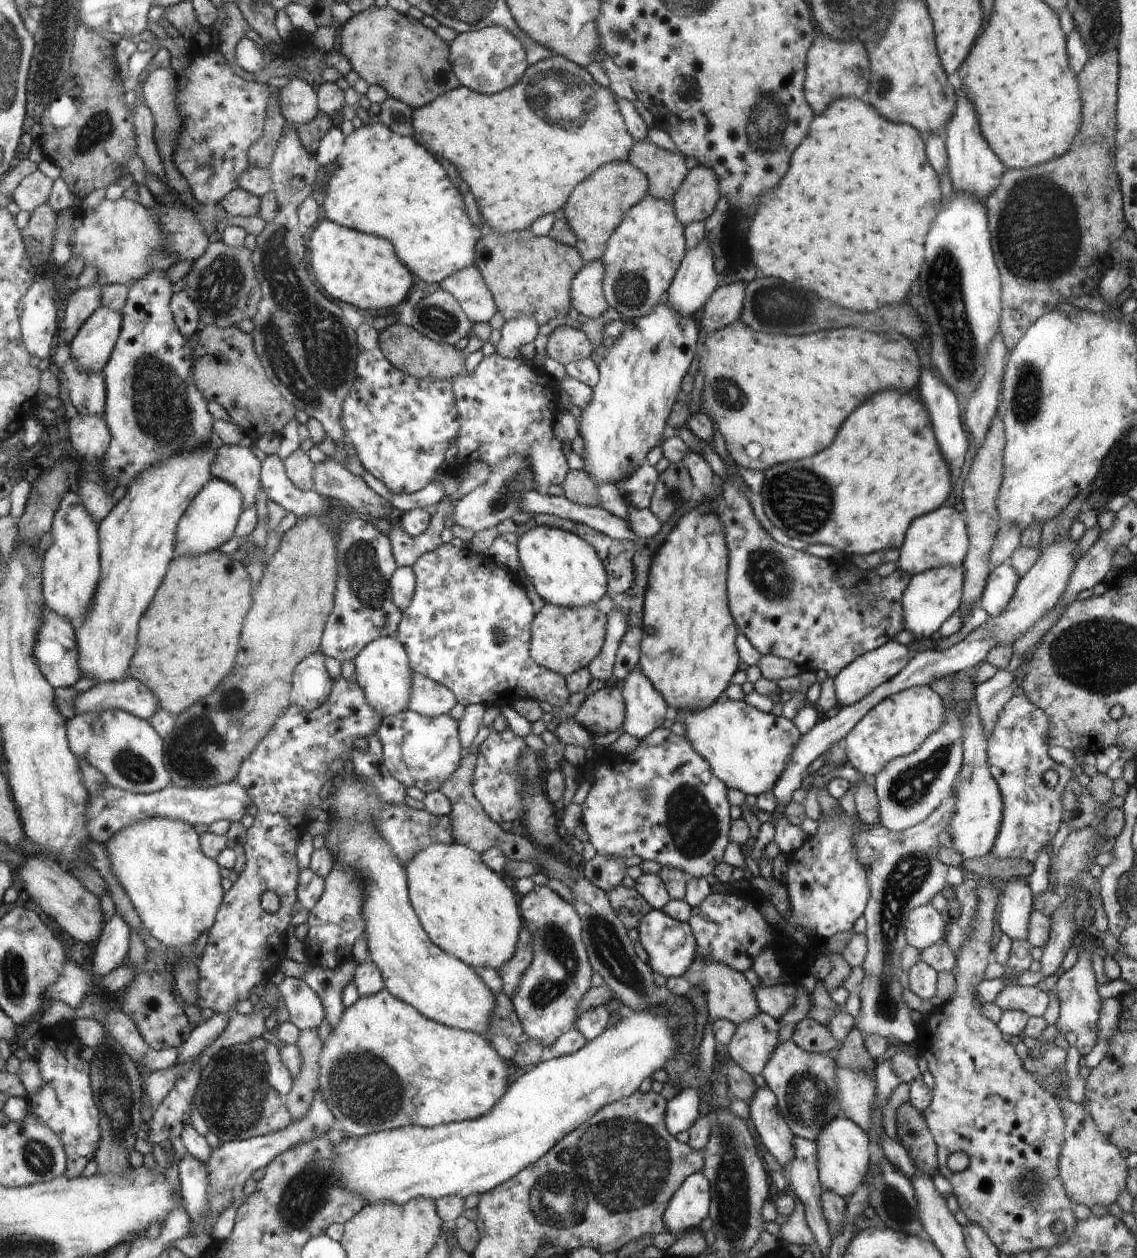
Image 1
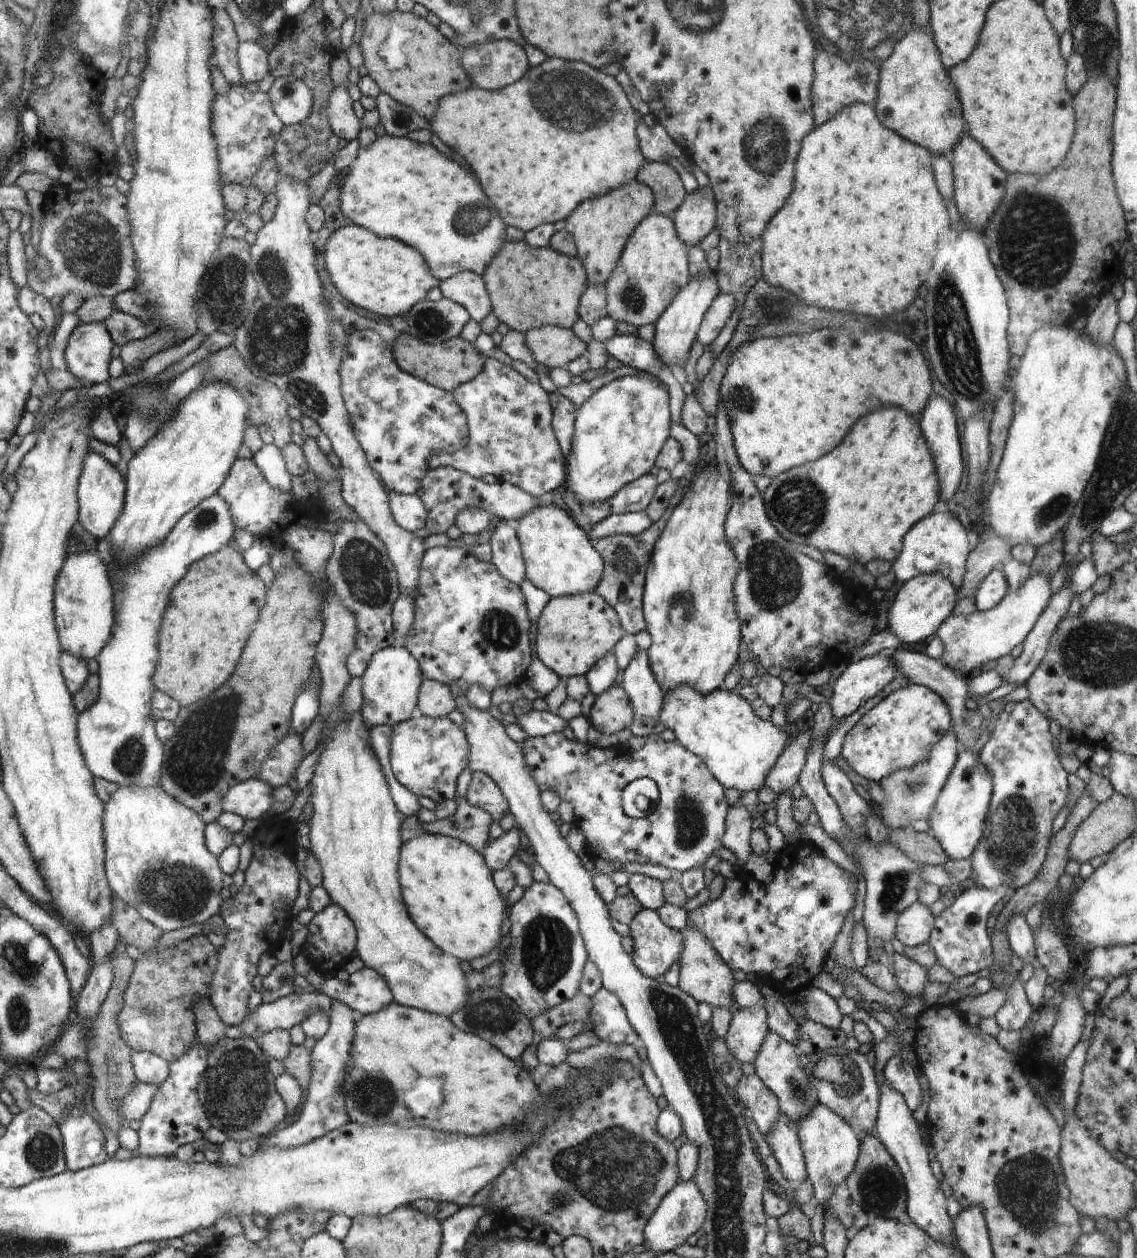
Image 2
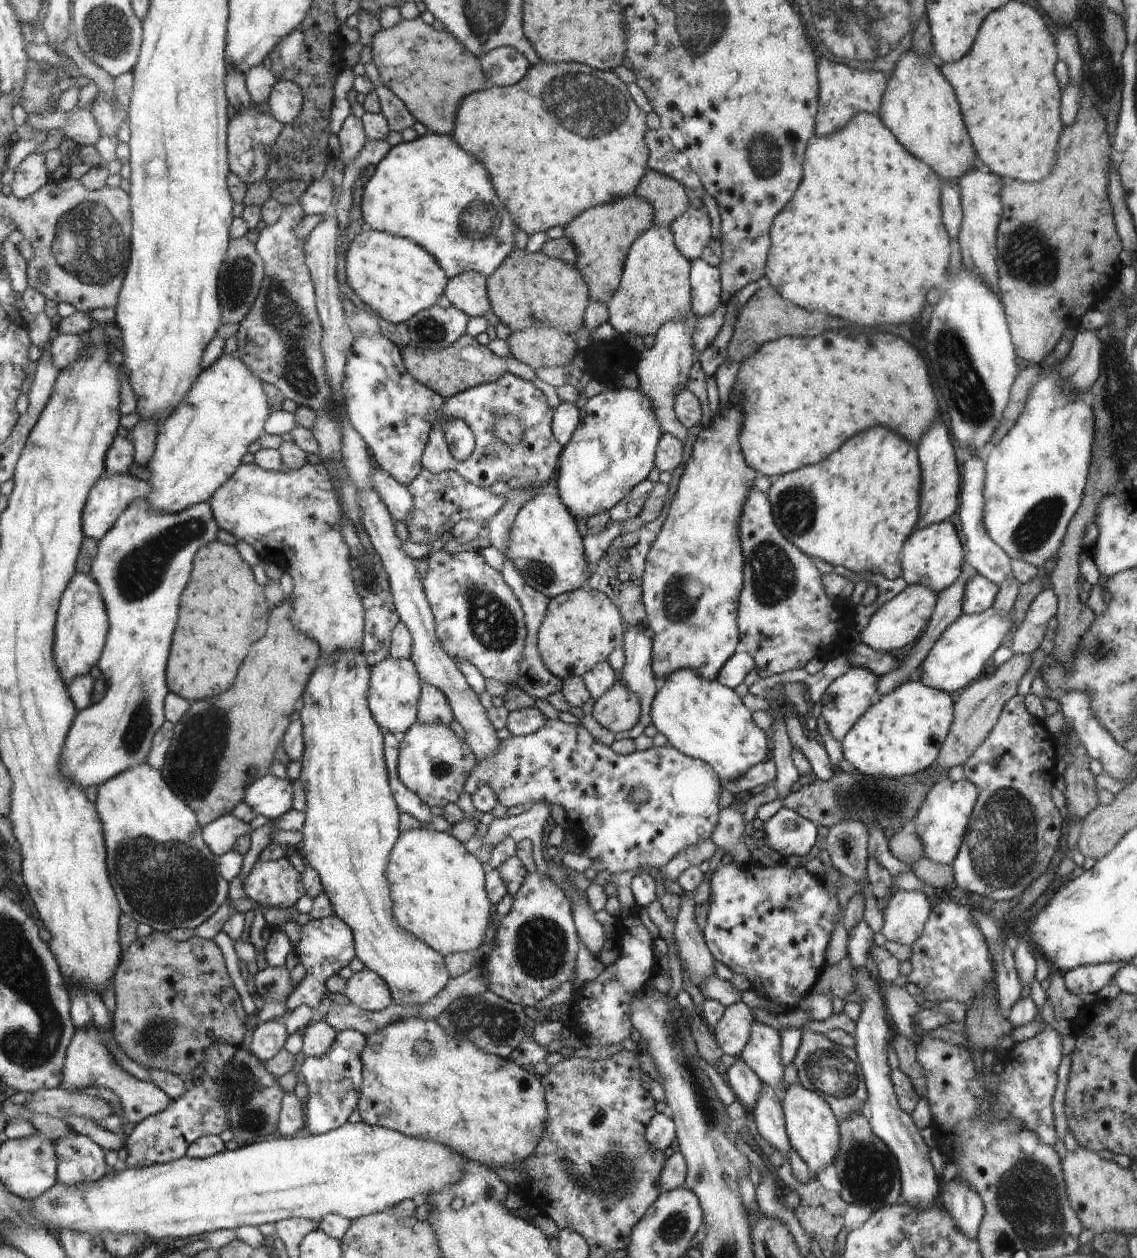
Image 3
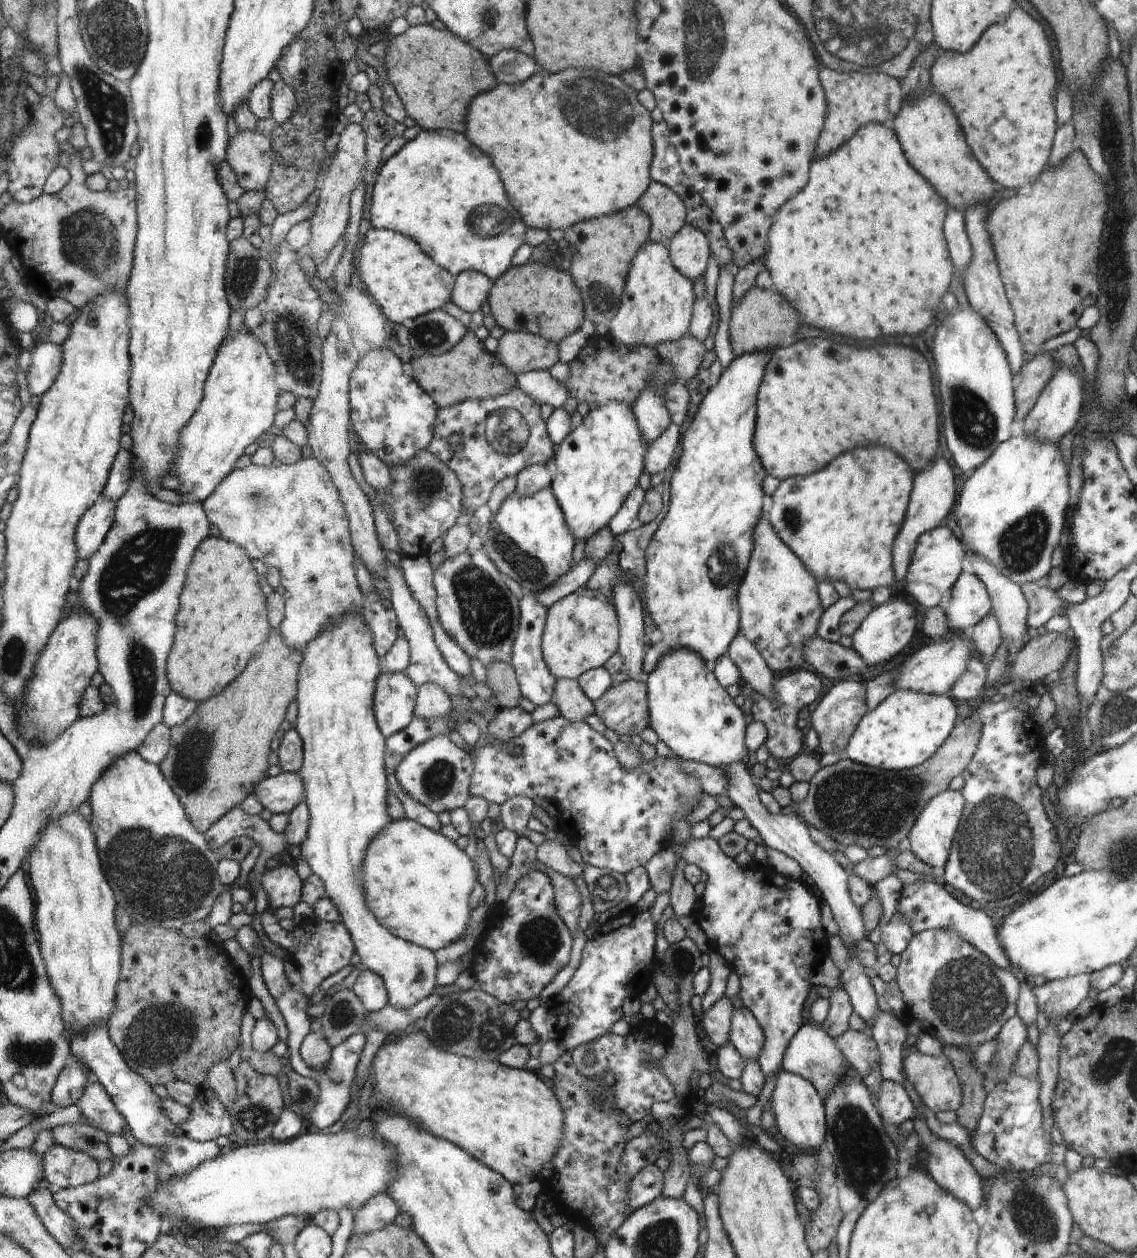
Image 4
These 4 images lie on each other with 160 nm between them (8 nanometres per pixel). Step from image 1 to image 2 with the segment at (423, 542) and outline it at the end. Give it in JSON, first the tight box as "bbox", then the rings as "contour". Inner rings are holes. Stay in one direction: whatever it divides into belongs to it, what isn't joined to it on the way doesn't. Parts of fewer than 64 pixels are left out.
{"bbox":[232,175,425,597],"contour":[[[282,175],[278,181],[278,184],[275,186],[274,191],[277,194],[277,207],[274,216],[270,222],[264,223],[260,231],[257,233],[256,242],[254,242],[254,244],[250,246],[249,249],[249,254],[251,256],[251,270],[257,282],[257,299],[253,302],[254,308],[252,308],[251,314],[247,316],[242,326],[238,327],[233,333],[234,342],[232,345],[234,345],[234,348],[236,348],[236,350],[238,350],[238,352],[242,355],[244,362],[246,362],[254,375],[256,375],[258,378],[271,381],[275,383],[275,385],[279,386],[279,389],[282,391],[284,398],[287,399],[288,404],[299,409],[303,415],[308,415],[316,420],[321,428],[321,431],[323,431],[323,433],[329,437],[330,441],[332,442],[334,454],[336,454],[336,456],[338,456],[340,459],[340,476],[342,479],[341,494],[344,502],[346,502],[348,506],[352,506],[352,508],[354,508],[354,512],[358,514],[358,519],[362,519],[369,526],[370,530],[372,530],[372,532],[374,532],[376,536],[380,537],[382,542],[384,542],[388,550],[388,556],[393,562],[395,570],[398,574],[399,592],[407,593],[410,597],[415,597],[417,595],[417,590],[419,589],[419,570],[422,568],[422,558],[425,553],[423,539],[415,538],[411,531],[404,530],[403,527],[401,527],[399,523],[397,523],[393,518],[393,514],[391,513],[389,492],[383,486],[383,483],[379,478],[379,474],[376,474],[375,470],[372,470],[371,465],[367,462],[367,455],[363,451],[363,447],[360,446],[359,439],[355,437],[354,428],[351,426],[351,417],[348,414],[342,393],[342,362],[344,361],[344,356],[348,354],[348,334],[342,326],[341,319],[334,315],[330,316],[330,314],[328,314],[328,308],[326,308],[326,304],[324,304],[324,298],[322,298],[322,284],[320,284],[320,278],[318,278],[318,274],[316,274],[316,268],[314,268],[316,256],[314,256],[314,246],[310,244],[310,230],[308,230],[309,224],[306,224],[306,210],[308,210],[311,206],[309,196],[309,180],[304,183],[303,180],[296,180],[288,175]]]}

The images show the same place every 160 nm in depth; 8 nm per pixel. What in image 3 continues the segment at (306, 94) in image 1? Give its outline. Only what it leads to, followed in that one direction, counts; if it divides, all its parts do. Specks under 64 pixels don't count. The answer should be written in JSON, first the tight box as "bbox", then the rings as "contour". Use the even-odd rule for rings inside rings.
{"bbox":[267,79,304,126],"contour":[[[279,79],[267,100],[270,114],[286,126],[296,120],[304,107],[303,92],[294,81]]]}

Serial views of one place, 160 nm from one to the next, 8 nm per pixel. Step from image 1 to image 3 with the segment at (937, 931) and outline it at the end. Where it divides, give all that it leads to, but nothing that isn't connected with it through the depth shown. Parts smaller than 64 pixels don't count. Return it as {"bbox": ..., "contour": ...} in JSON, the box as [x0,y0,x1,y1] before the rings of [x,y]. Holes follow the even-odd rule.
{"bbox":[881,890,931,947],"contour":[[[896,890],[883,910],[881,933],[887,941],[910,947],[922,936],[931,910],[930,898],[921,891]]]}

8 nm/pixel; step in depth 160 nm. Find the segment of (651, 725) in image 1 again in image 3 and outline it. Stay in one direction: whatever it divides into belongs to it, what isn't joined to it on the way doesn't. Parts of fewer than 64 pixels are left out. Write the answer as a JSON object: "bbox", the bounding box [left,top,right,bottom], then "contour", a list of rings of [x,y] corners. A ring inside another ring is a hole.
{"bbox":[622,625,659,739],"contour":[[[626,625],[622,644],[625,652],[622,676],[638,695],[641,706],[639,725],[629,730],[630,739],[643,734],[644,728],[650,724],[651,706],[659,685],[651,667],[653,644],[644,631],[643,627]]]}

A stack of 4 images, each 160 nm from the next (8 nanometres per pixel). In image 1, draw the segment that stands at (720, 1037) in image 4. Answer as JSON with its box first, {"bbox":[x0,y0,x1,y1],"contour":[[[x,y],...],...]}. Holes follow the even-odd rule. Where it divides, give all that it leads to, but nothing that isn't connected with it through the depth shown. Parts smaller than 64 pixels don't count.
{"bbox":[727,1011,779,1076],"contour":[[[760,1011],[737,1026],[730,1039],[727,1056],[752,1076],[762,1074],[778,1046],[779,1021]]]}

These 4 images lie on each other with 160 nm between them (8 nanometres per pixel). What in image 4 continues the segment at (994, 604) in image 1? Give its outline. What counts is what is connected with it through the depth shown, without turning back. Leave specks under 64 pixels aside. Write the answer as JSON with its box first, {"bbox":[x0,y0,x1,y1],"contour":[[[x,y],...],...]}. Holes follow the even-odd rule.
{"bbox":[942,573,991,633],"contour":[[[963,573],[942,605],[948,626],[953,631],[971,633],[991,612],[991,597],[983,579]]]}

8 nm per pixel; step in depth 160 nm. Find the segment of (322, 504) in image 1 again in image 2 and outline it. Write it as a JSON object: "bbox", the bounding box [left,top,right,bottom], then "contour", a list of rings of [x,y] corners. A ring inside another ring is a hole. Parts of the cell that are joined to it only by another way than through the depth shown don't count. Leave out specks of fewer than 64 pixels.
{"bbox":[252,443,400,677],"contour":[[[274,443],[271,445],[262,445],[262,448],[253,454],[252,460],[263,471],[273,489],[276,489],[278,493],[290,491],[291,474],[286,468],[281,450]],[[362,519],[356,522],[339,521],[338,530],[332,533],[335,539],[334,553],[327,562],[327,580],[348,610],[355,614],[359,632],[347,669],[353,677],[361,677],[374,654],[394,644],[392,604],[398,601],[400,595],[399,578],[384,542]]]}

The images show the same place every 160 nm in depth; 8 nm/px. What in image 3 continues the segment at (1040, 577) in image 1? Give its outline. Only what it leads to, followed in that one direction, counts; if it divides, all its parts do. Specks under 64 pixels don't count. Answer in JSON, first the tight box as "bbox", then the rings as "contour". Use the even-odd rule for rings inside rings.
{"bbox":[919,608,1011,694],"contour":[[[992,608],[978,614],[960,615],[944,630],[922,661],[919,680],[948,694],[962,692],[972,681],[988,675],[988,662],[992,662],[992,658],[1004,650],[1004,639],[1011,626],[1010,613],[1000,615]]]}

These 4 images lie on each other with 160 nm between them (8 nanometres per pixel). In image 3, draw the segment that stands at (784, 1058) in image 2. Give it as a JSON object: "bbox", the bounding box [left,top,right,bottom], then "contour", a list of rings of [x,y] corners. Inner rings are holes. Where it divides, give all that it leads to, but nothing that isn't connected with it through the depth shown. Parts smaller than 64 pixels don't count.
{"bbox":[740,1022,786,1096],"contour":[[[754,1022],[750,1042],[740,1053],[742,1060],[763,1083],[768,1083],[780,1096],[786,1088],[781,1085],[785,1066],[780,1054],[780,1033],[763,1022]]]}

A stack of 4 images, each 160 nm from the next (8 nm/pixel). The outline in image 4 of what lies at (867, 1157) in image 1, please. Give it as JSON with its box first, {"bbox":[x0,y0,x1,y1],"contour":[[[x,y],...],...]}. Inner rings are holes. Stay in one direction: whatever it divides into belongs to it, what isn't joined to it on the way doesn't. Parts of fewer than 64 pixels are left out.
{"bbox":[771,1068,827,1152],"contour":[[[782,1068],[777,1076],[771,1094],[771,1110],[775,1114],[775,1126],[794,1146],[804,1147],[809,1152],[819,1152],[827,1136],[826,1106],[823,1098],[815,1086],[800,1075]]]}

